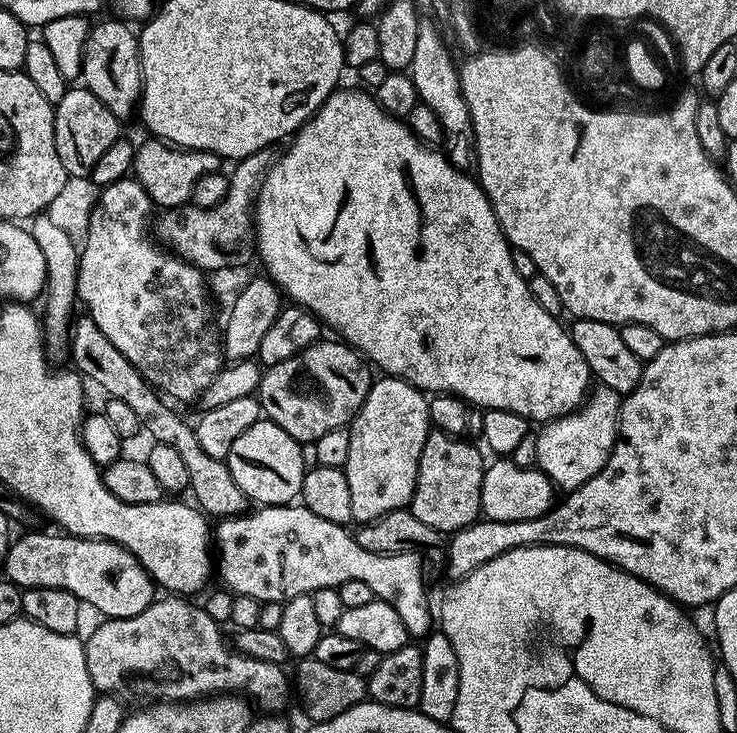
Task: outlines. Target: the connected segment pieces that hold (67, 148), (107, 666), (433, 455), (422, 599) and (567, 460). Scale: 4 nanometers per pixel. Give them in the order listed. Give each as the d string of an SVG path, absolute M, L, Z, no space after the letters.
M83 86L69 87L58 103L54 106L56 121L54 122L54 134L56 135L56 153L62 158L62 166L68 171L69 177L87 177L91 173L94 162L102 158L102 153L114 146L114 142L121 139L121 121L116 119L89 88Z
M180 594L165 595L165 600L161 598L153 599L150 606L146 606L146 610L142 610L142 614L134 614L130 618L122 618L121 620L114 620L111 618L105 619L104 624L100 624L93 630L89 636L84 640L84 653L86 654L86 670L90 670L90 678L92 685L96 688L97 693L100 694L115 694L125 702L133 700L136 706L147 706L157 702L191 702L197 698L207 698L213 694L239 694L241 697L247 698L249 701L256 700L255 707L264 714L280 714L285 710L284 707L288 704L288 688L290 692L290 676L283 671L285 670L281 665L271 664L266 661L256 661L252 657L244 656L237 652L231 643L224 641L225 629L214 622L214 618L210 618L210 614L206 614L206 610L199 603L191 604L191 599L185 598Z
M429 431L426 446L418 462L418 478L410 511L418 522L441 534L451 534L481 519L482 478L486 467L485 453L467 439L451 436L448 432Z
M295 503L290 504L273 504L271 506L260 506L255 510L249 511L243 516L229 516L226 520L221 520L214 528L214 548L220 551L220 576L224 579L223 587L227 591L238 596L249 596L255 600L265 601L286 601L290 598L298 598L311 593L322 590L323 588L339 588L340 583L344 580L353 580L354 582L366 582L366 586L370 586L370 590L374 590L377 600L386 602L390 606L394 606L394 611L398 613L398 618L402 618L402 626L406 626L409 637L423 638L433 631L434 628L434 604L428 601L428 592L424 589L424 576L420 573L421 557L415 552L403 552L402 554L378 554L365 550L363 546L358 546L355 535L345 525L335 524L334 522L326 522L326 518L318 518L318 514L314 514L309 508L297 506Z
M600 386L589 395L587 401L569 416L560 416L545 423L536 436L536 462L560 490L582 486L584 481L601 472L610 458L618 435L621 393Z

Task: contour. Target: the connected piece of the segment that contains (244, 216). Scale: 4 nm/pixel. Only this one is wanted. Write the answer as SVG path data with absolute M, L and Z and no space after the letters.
M263 148L243 160L235 161L233 168L236 169L230 172L226 198L222 198L218 206L185 206L161 211L154 224L155 235L186 263L193 264L208 274L220 272L223 268L240 268L243 264L250 263L257 255L254 223L256 195L260 192L264 175L273 163L272 148Z

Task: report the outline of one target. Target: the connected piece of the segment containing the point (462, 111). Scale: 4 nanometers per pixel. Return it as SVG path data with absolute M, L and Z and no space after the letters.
M428 22L421 23L418 39L414 45L414 58L407 71L414 82L416 99L421 104L430 106L434 114L438 114L438 122L442 122L444 143L442 151L448 157L451 167L461 170L472 170L476 167L476 139L474 126L470 118L470 110L466 106L466 98L460 85L458 60L452 57L444 36Z

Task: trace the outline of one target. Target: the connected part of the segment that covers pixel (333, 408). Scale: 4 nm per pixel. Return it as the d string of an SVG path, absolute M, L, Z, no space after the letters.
M331 339L311 344L260 377L258 399L263 415L301 442L316 441L329 430L348 428L374 383L369 361L355 348Z

